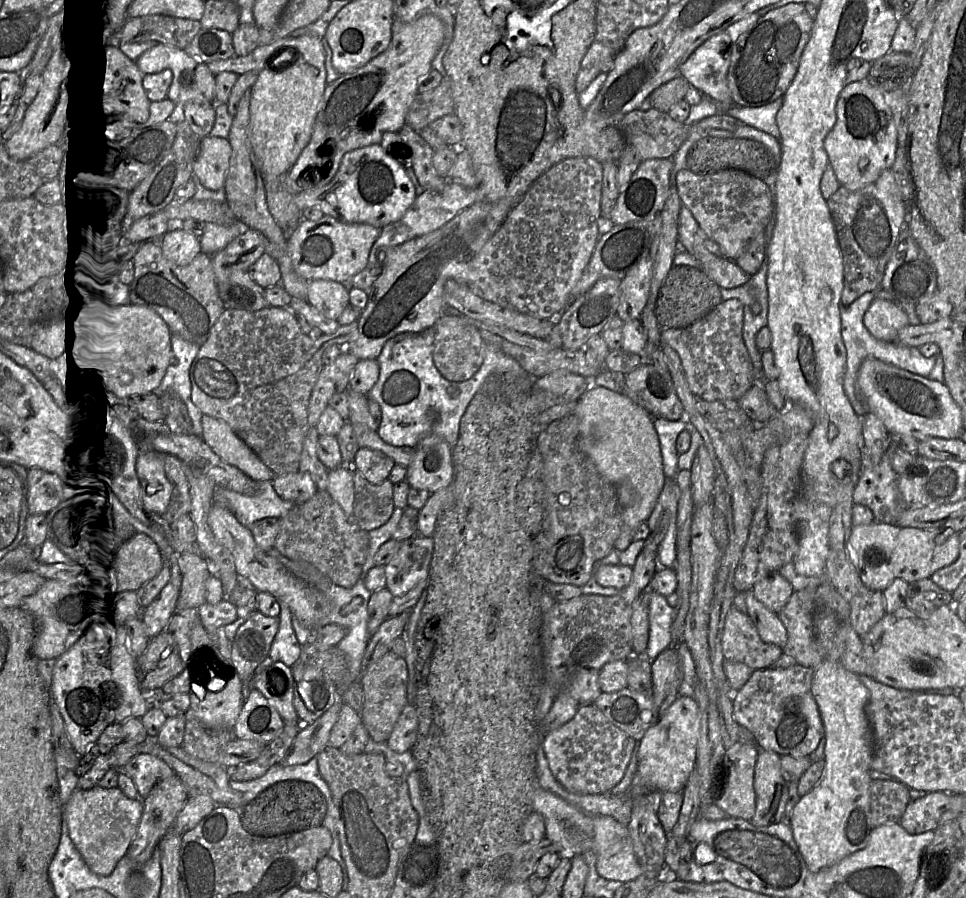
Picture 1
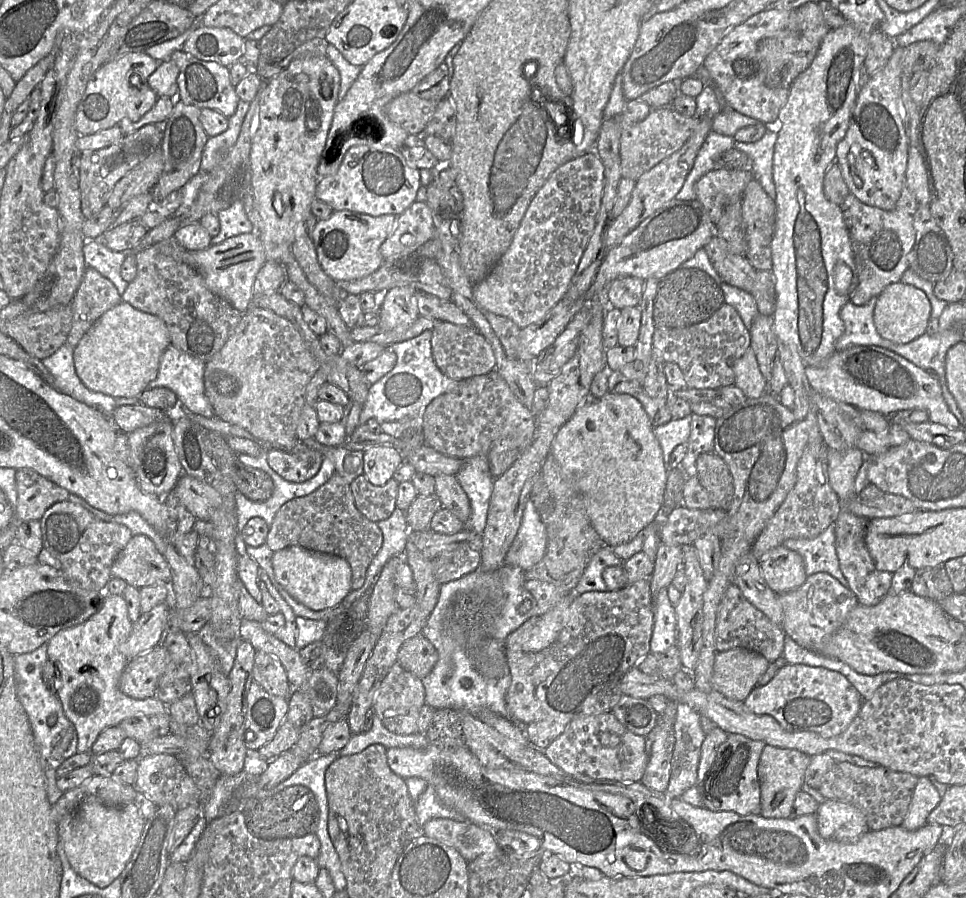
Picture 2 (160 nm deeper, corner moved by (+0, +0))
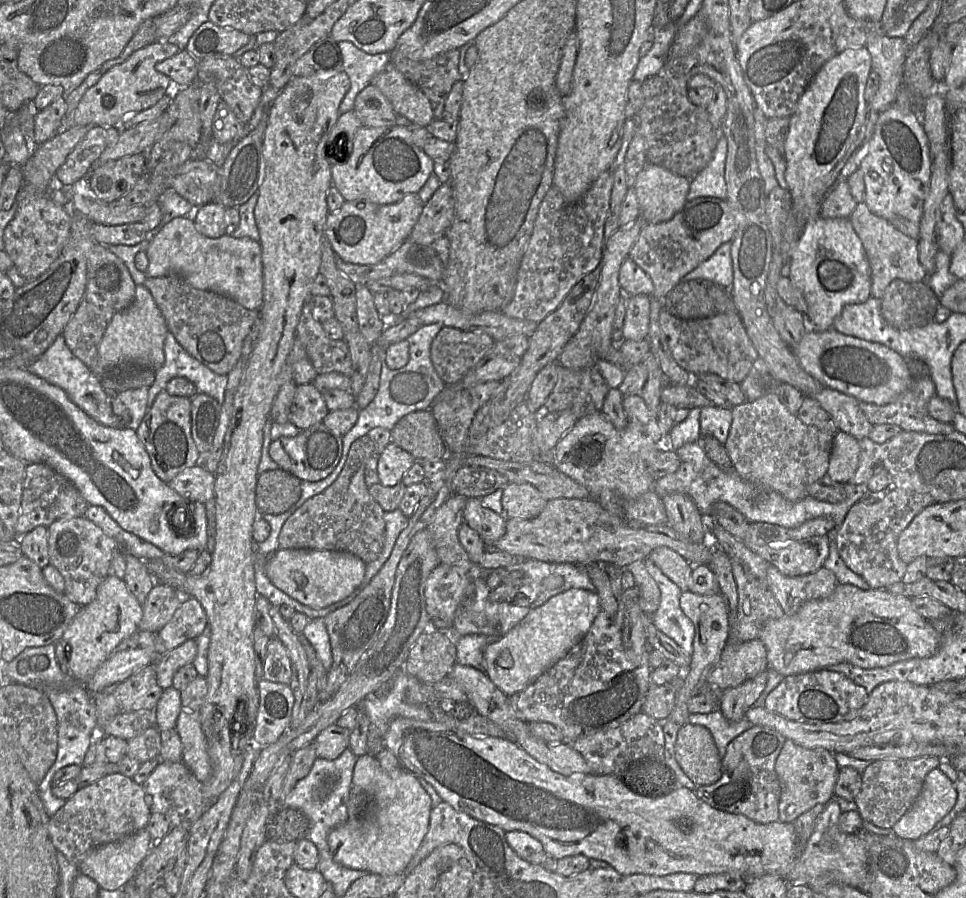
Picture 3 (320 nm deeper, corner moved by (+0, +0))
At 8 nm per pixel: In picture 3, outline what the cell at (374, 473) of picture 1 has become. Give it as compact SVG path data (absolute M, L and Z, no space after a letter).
M389 443L377 456L380 484L394 486L403 480L405 473L415 463L415 458L395 443Z

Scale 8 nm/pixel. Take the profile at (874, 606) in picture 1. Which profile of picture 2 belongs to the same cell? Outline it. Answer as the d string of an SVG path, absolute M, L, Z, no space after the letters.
M846 509L840 510L837 518L835 521L835 547L841 571L848 582L847 588L854 593L858 604L874 606L890 592L893 574L878 570L867 549L865 535L870 520L856 516Z

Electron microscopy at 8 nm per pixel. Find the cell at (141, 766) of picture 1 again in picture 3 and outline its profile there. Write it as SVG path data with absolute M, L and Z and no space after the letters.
M160 760L142 787L151 813L164 815L172 827L189 829L206 810L202 785L184 763Z

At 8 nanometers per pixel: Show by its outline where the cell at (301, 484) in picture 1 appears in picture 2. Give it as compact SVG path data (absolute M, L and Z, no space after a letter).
M279 449L267 451L267 463L269 467L289 482L302 483L313 478L320 470L325 459L322 452L312 449L293 449L286 452Z

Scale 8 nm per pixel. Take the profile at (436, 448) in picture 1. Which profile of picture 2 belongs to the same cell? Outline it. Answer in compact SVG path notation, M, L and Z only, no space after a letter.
M455 475L435 476L435 493L442 507L457 516L464 524L468 524L471 515L470 501L459 485Z

